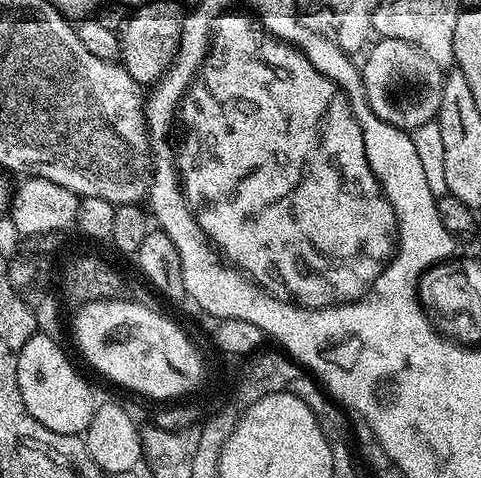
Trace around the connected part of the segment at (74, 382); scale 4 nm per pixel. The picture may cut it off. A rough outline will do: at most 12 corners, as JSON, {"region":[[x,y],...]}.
{"region":[[61,342],[18,355],[26,411],[61,438],[85,433],[98,398]]}

